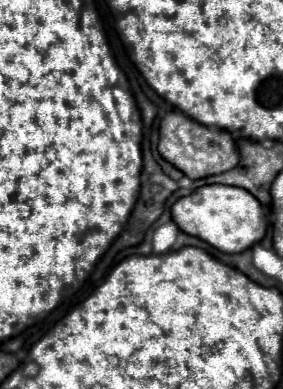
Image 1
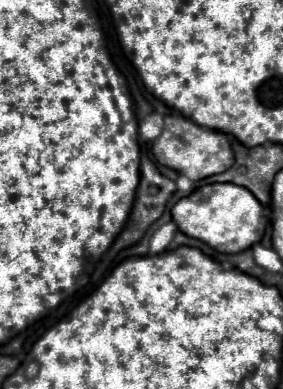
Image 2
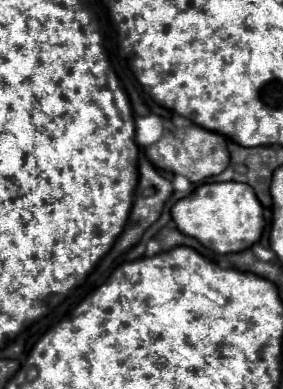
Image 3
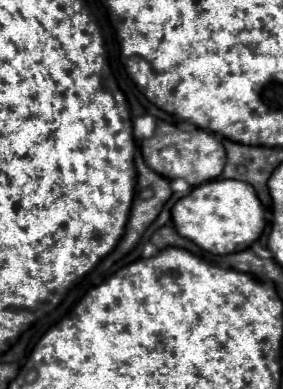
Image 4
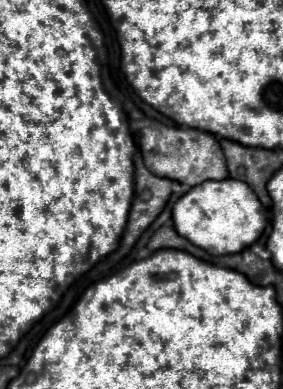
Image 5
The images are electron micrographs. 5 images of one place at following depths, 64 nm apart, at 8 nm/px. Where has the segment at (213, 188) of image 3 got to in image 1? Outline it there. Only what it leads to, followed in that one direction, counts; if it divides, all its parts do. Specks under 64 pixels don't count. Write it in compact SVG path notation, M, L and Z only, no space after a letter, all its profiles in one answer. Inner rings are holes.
M208 184L192 194L180 198L172 206L172 220L178 228L190 236L196 236L220 252L236 254L258 244L266 234L266 222L262 214L262 204L244 188L224 186L224 184Z

